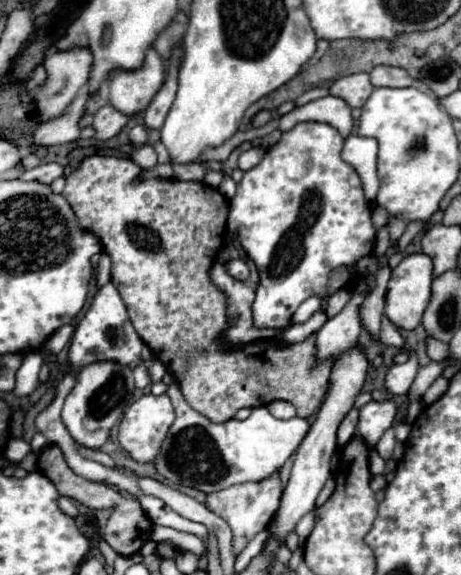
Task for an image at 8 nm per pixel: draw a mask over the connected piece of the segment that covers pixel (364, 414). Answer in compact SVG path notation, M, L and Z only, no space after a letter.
M392 400L369 402L360 409L357 433L363 435L367 443L377 443L384 432L392 426L397 411L398 407Z

